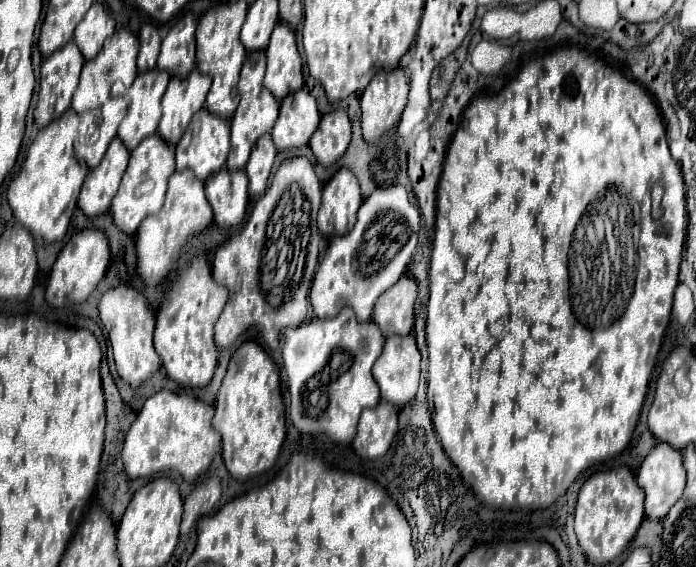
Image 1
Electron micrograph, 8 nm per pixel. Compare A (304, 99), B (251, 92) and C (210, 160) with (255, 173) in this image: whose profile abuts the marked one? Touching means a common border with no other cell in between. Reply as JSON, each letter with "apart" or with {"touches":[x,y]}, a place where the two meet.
{"A":{"touches":[273,142]},"B":{"touches":[253,147]},"C":"apart"}

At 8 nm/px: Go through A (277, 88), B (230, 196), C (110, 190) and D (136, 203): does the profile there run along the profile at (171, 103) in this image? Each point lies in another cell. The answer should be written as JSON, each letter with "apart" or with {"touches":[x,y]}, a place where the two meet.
{"A":"apart","B":"apart","C":"apart","D":{"touches":[164,140]}}

